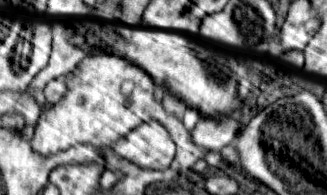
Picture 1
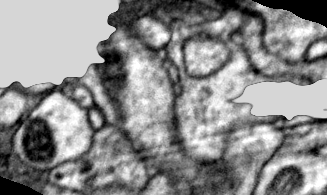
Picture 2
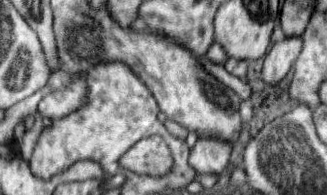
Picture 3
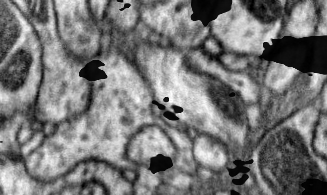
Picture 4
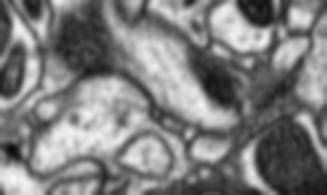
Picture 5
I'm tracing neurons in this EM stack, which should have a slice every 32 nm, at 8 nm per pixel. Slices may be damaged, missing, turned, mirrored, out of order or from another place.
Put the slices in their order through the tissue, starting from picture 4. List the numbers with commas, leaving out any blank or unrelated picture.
4, 2, 3, 5, 1

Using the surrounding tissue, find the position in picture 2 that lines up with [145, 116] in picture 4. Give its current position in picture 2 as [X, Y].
[190, 86]

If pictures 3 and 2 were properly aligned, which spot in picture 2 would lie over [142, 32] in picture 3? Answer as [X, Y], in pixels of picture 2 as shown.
[153, 165]

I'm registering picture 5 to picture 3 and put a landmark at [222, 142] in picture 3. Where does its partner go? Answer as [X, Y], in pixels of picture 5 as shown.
[220, 141]

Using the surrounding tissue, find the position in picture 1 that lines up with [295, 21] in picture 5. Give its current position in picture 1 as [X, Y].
[289, 41]

